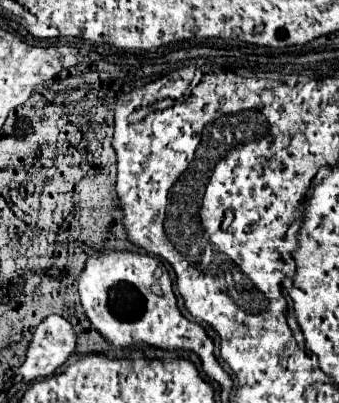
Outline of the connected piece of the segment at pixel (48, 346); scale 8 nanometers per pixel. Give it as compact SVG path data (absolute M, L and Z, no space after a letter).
M49 315L33 333L27 359L19 369L25 383L53 375L75 351L77 335L73 325L61 315Z

